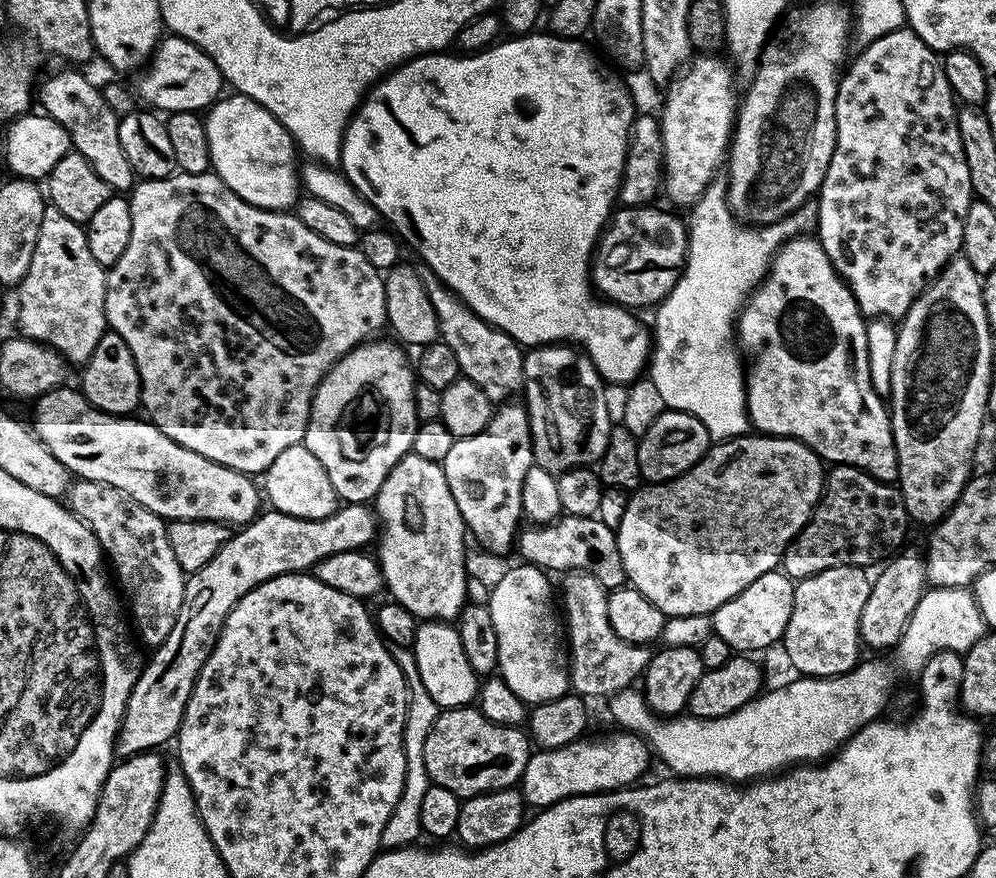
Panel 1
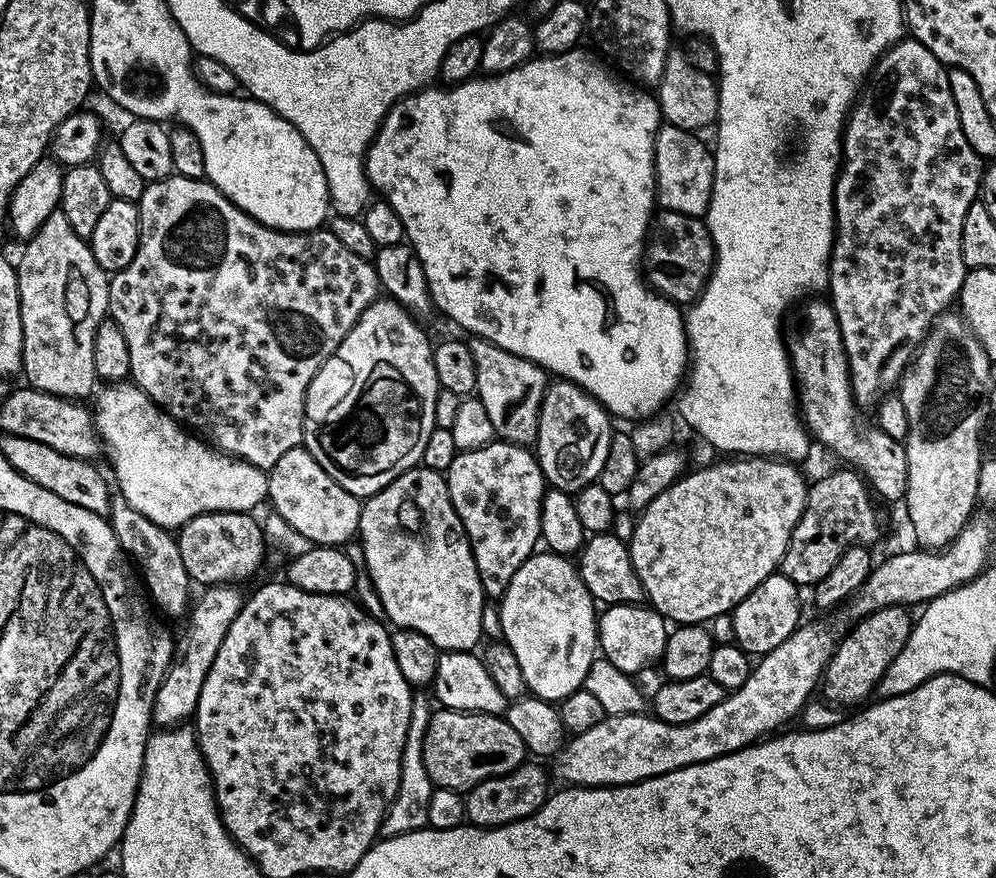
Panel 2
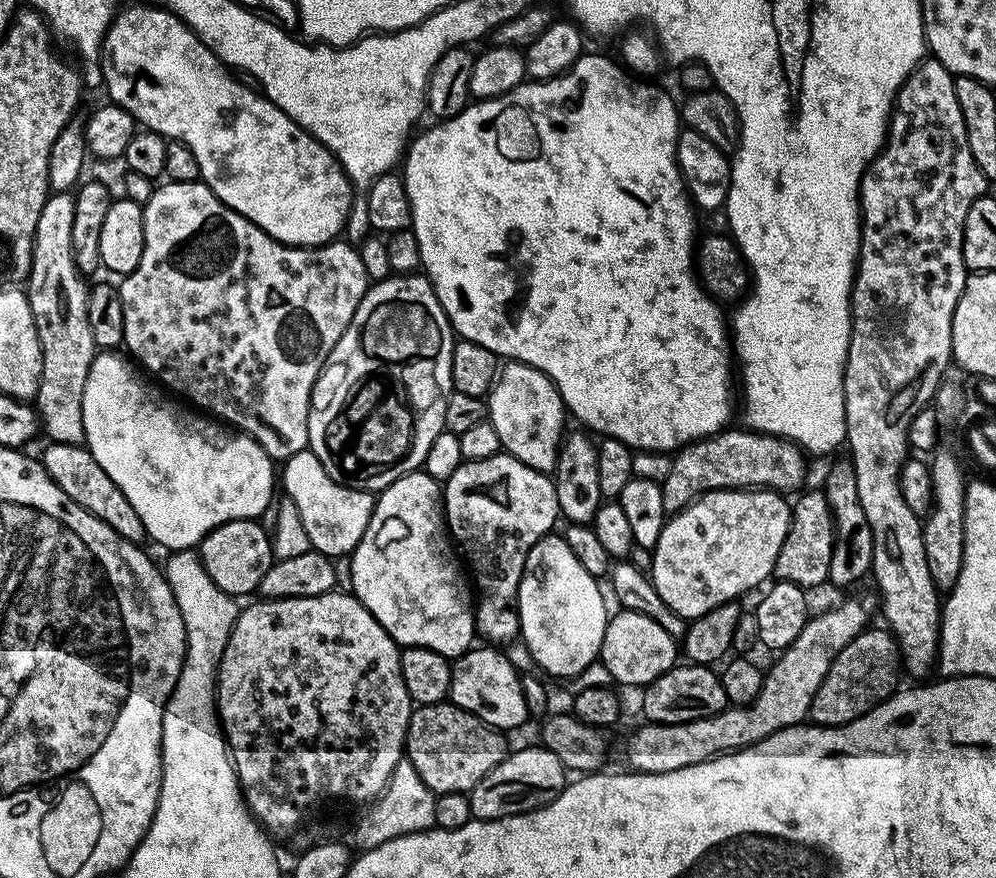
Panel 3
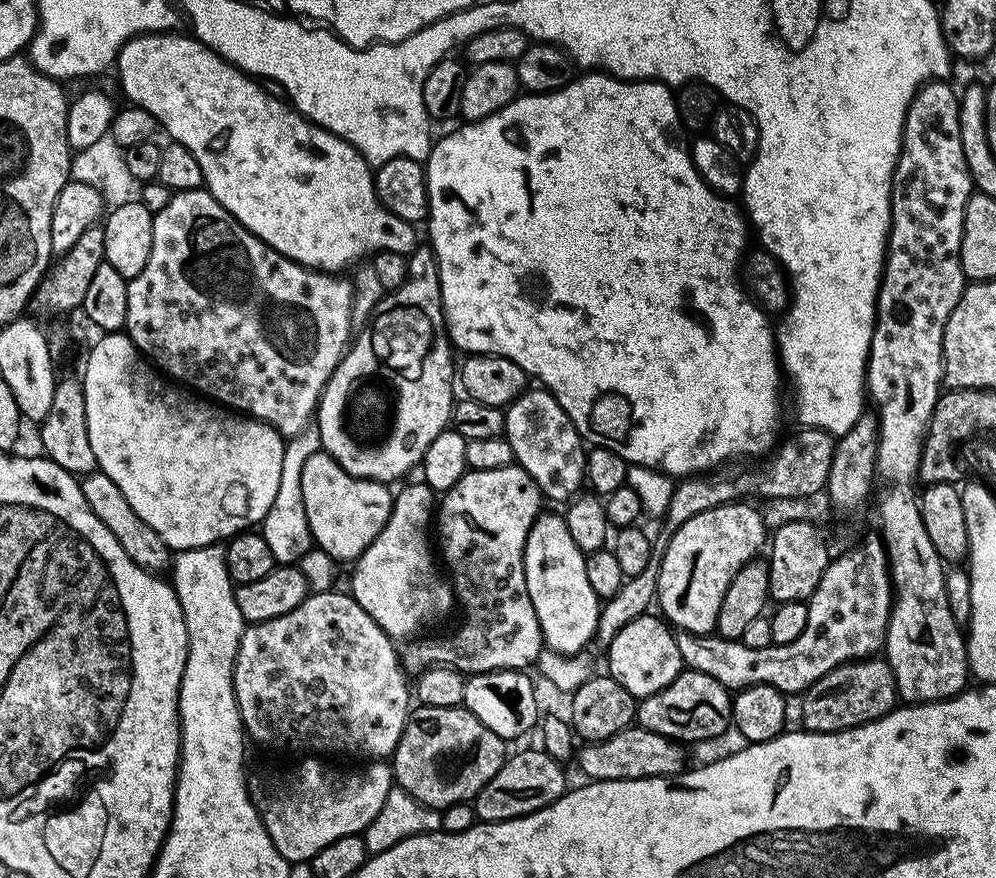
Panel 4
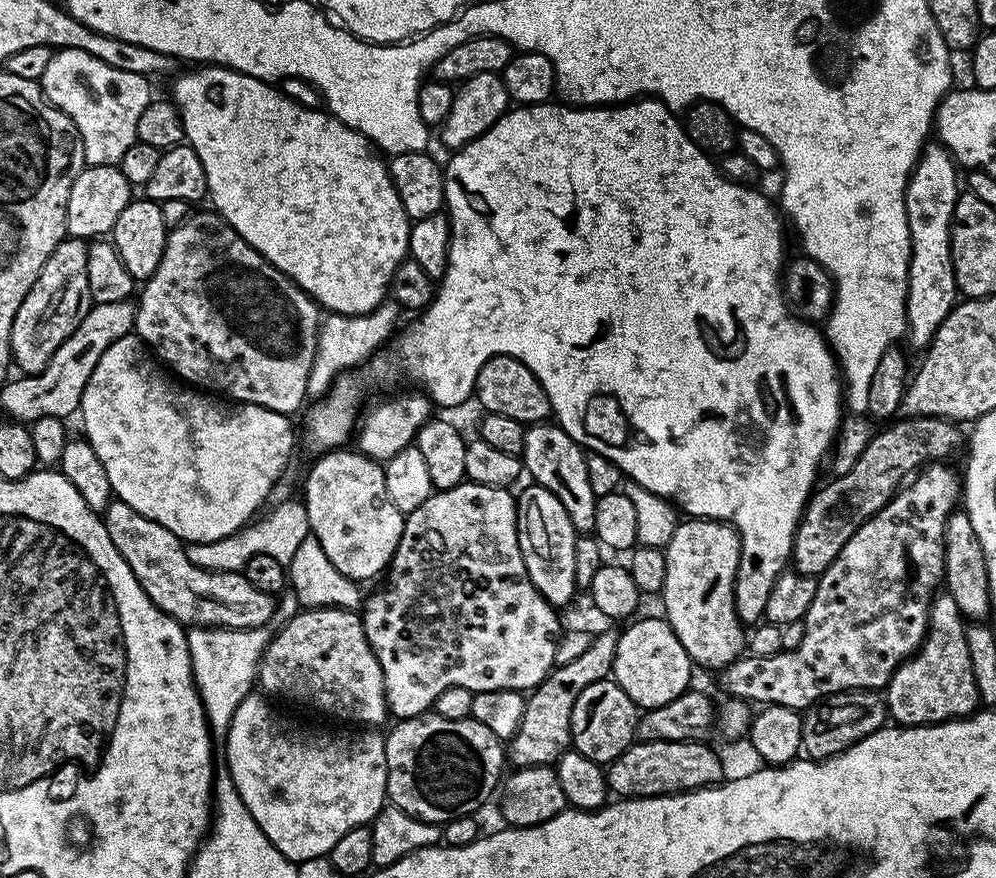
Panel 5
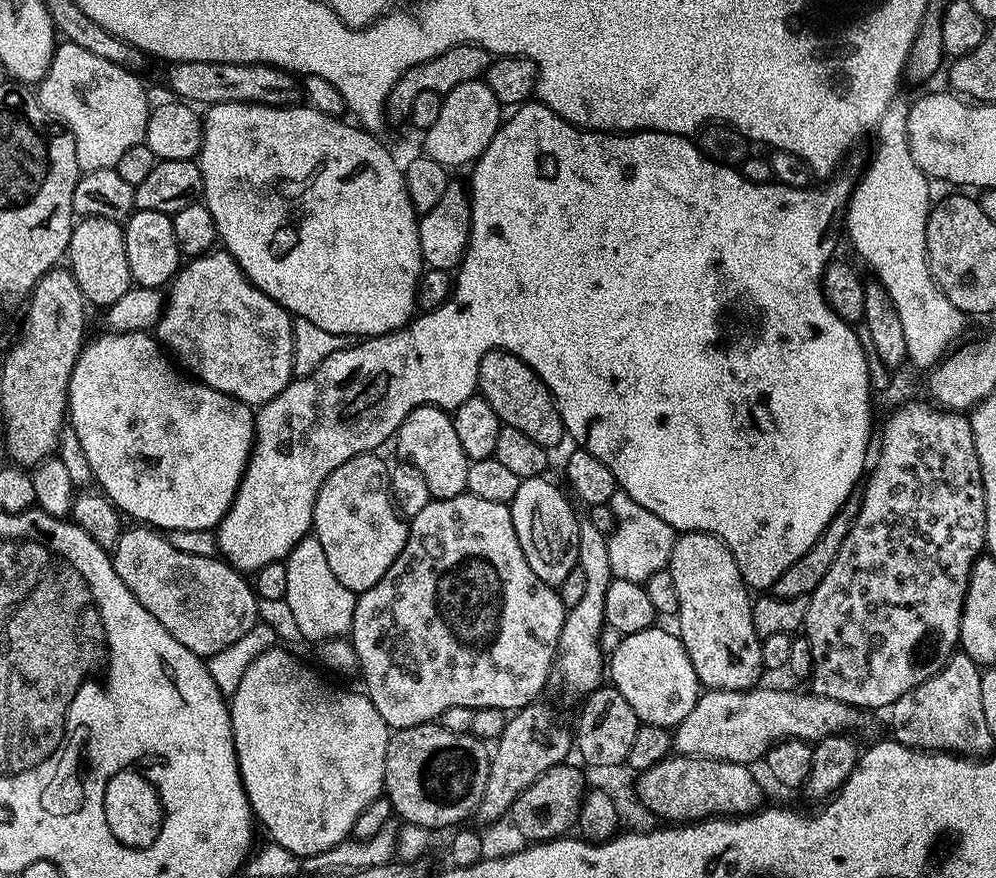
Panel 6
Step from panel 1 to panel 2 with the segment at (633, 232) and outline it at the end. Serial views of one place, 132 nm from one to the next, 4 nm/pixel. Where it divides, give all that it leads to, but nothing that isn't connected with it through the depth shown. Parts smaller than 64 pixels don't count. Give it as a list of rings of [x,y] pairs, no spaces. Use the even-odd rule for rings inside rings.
[[[664,210],[653,219],[642,261],[643,275],[653,292],[681,306],[691,306],[704,293],[715,263],[716,251],[701,217]]]

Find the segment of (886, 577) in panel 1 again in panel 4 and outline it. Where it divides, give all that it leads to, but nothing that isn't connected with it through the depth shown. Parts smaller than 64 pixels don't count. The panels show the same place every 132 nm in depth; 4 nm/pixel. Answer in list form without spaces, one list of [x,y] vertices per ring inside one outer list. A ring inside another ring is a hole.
[[[884,658],[852,660],[830,670],[826,678],[818,678],[818,682],[803,693],[801,700],[804,700],[800,704],[800,720],[804,723],[801,725],[810,732],[841,732],[857,728],[882,718],[898,704],[894,674]]]

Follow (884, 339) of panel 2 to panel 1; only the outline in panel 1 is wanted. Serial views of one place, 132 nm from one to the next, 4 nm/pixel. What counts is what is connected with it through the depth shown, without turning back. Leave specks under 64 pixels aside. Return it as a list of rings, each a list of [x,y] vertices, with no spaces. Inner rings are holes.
[[[907,26],[898,29],[896,32],[885,32],[882,38],[878,38],[872,44],[863,45],[859,50],[861,51],[860,57],[858,57],[852,65],[850,65],[851,63],[847,65],[846,71],[840,77],[840,83],[836,86],[836,145],[834,146],[834,154],[830,158],[830,166],[826,170],[826,174],[820,183],[818,199],[815,201],[816,227],[814,232],[818,237],[820,244],[826,250],[830,262],[835,266],[836,272],[846,281],[848,288],[854,294],[856,304],[859,306],[861,313],[868,318],[871,318],[871,316],[889,316],[893,322],[896,322],[907,314],[913,302],[915,302],[921,294],[924,293],[925,288],[935,280],[936,275],[940,273],[940,269],[948,265],[951,260],[955,260],[958,253],[964,247],[962,234],[964,233],[964,223],[966,222],[966,210],[970,210],[970,206],[974,199],[972,187],[970,186],[970,166],[966,166],[966,154],[962,150],[962,138],[958,134],[958,122],[956,121],[958,101],[956,97],[952,95],[950,82],[946,82],[946,74],[944,73],[944,65],[941,57],[933,52],[930,46],[926,46],[926,42],[922,42],[922,38],[918,38],[918,34]]]

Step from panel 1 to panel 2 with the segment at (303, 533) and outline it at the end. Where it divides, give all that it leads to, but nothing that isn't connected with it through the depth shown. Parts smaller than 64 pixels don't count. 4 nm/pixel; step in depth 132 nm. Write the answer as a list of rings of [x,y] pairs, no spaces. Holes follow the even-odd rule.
[[[218,584],[203,589],[200,597],[195,597],[190,611],[187,613],[188,625],[184,628],[184,637],[179,637],[178,647],[173,651],[172,661],[167,674],[162,678],[162,686],[158,686],[158,694],[152,707],[152,723],[161,729],[180,726],[184,720],[193,715],[198,706],[198,694],[202,694],[202,682],[206,682],[206,674],[210,666],[214,666],[214,658],[218,658],[218,646],[222,646],[222,638],[226,638],[226,630],[238,618],[246,596],[236,586]]]

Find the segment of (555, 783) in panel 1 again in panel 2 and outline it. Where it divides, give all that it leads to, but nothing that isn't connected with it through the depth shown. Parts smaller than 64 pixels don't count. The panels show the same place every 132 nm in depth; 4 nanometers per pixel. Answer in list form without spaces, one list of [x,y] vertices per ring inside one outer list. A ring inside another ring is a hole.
[[[824,620],[818,621],[817,624],[801,623],[800,627],[794,630],[794,634],[790,634],[790,638],[782,642],[782,646],[774,646],[774,650],[763,653],[755,661],[750,678],[746,678],[742,686],[731,689],[724,700],[714,706],[714,710],[706,710],[702,718],[694,718],[694,722],[689,724],[667,724],[657,720],[655,715],[634,712],[628,712],[624,716],[605,716],[602,722],[598,722],[598,726],[572,736],[556,753],[556,772],[568,786],[606,788],[618,784],[639,784],[641,780],[649,780],[691,764],[701,764],[755,744],[761,738],[781,729],[786,720],[801,715],[804,705],[813,699],[812,691],[815,688],[817,691],[824,668],[836,653],[836,645],[841,636],[842,632]]]

